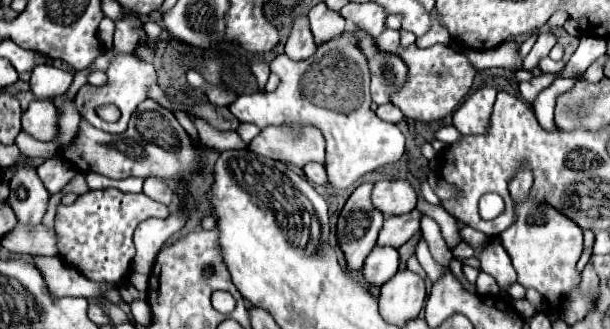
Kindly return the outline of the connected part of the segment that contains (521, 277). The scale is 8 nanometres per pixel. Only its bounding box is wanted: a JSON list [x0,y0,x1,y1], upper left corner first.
[499,169,583,313]

